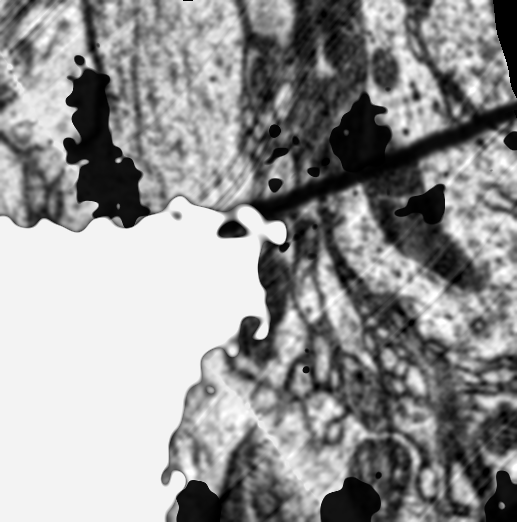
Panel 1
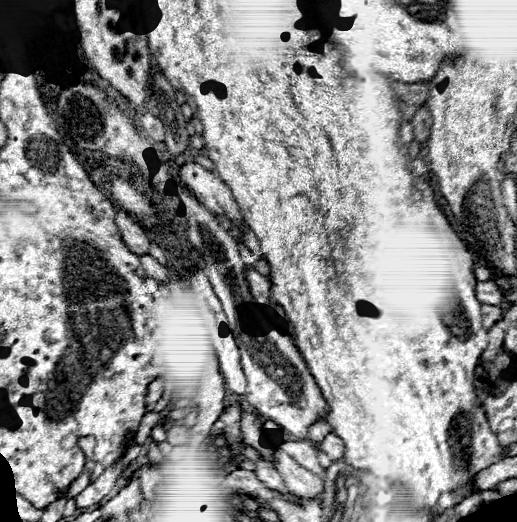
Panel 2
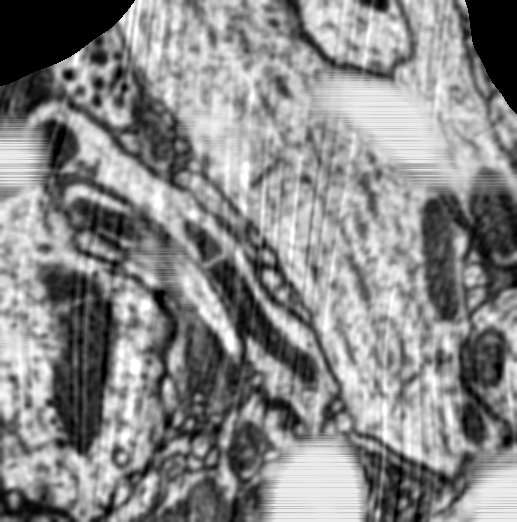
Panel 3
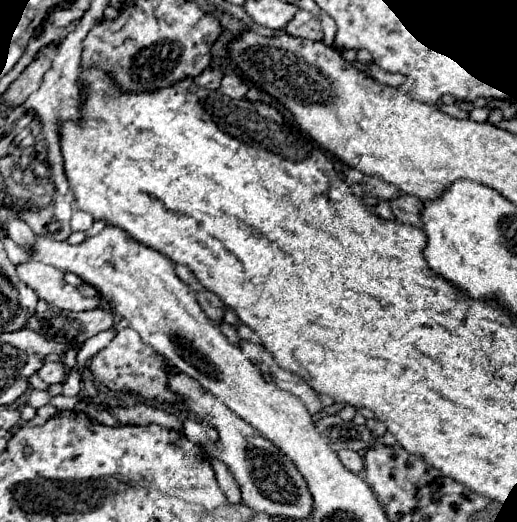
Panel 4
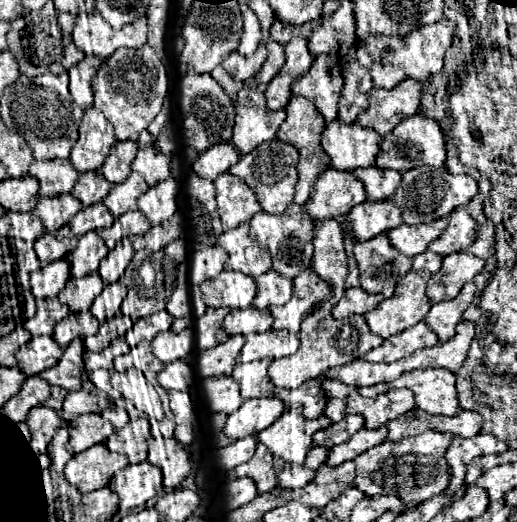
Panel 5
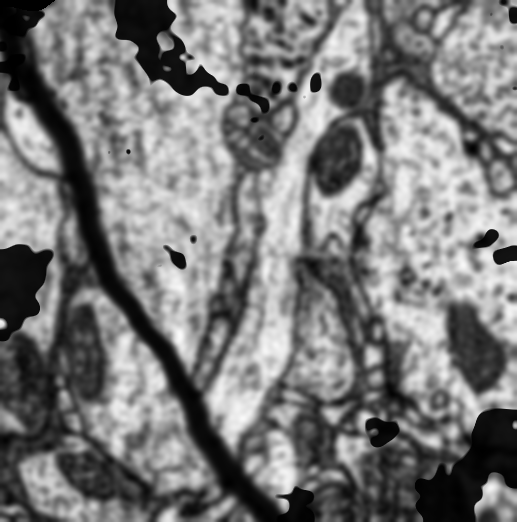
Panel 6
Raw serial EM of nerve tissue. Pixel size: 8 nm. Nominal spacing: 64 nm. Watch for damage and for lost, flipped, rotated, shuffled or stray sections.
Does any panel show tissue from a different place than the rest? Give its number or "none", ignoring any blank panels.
5

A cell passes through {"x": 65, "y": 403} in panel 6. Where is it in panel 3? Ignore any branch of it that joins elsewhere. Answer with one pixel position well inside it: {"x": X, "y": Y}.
{"x": 473, "y": 276}

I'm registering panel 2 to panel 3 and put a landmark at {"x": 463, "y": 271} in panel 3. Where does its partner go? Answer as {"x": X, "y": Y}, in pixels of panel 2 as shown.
{"x": 467, "y": 288}

